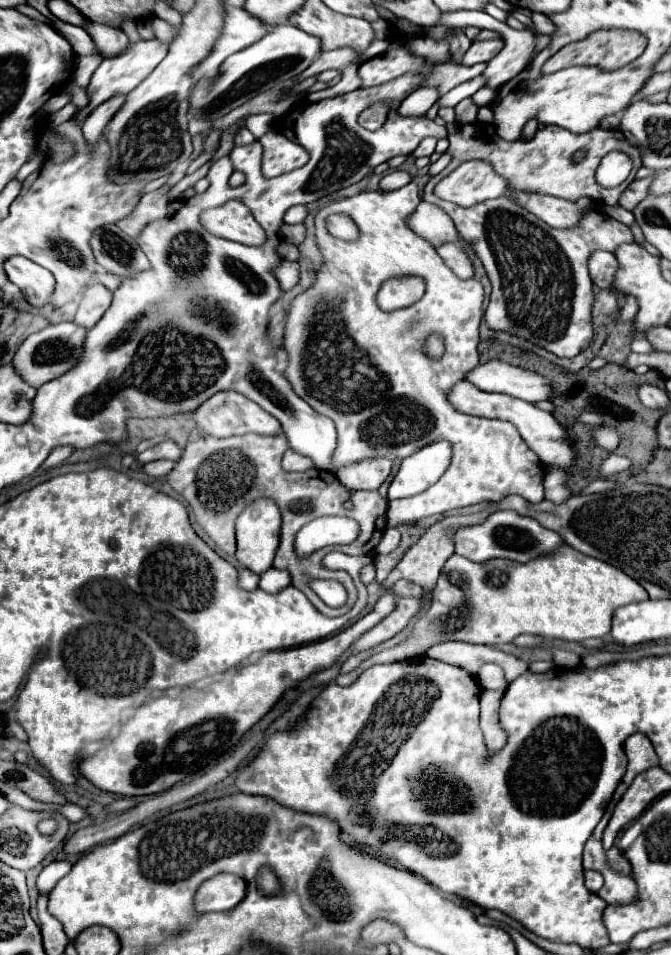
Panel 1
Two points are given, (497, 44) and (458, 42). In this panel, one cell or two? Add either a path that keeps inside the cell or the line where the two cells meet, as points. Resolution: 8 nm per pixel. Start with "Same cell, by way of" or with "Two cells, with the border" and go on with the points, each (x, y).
Two cells, with the border (458, 61), (461, 60), (462, 55), (464, 55), (464, 53), (470, 48), (470, 45), (472, 45), (473, 42)

